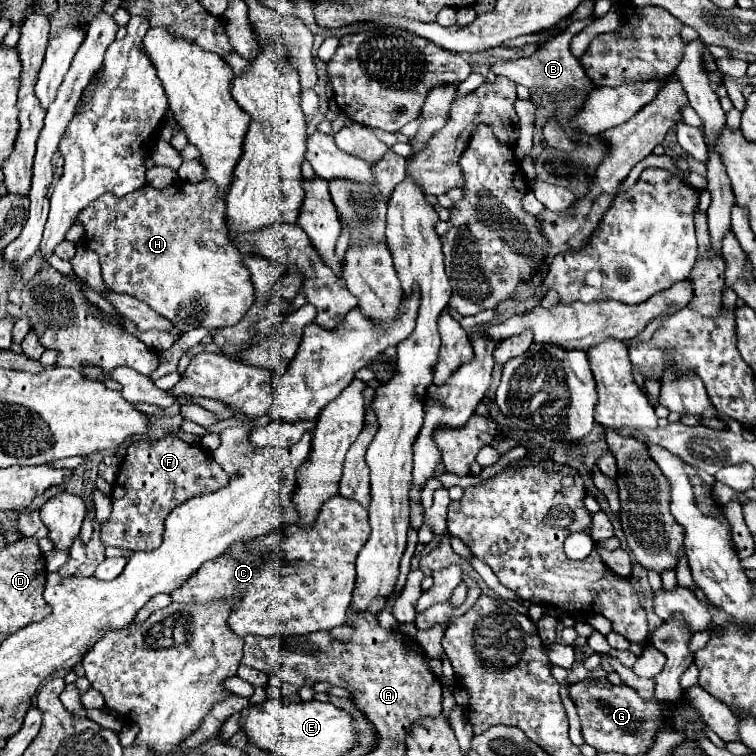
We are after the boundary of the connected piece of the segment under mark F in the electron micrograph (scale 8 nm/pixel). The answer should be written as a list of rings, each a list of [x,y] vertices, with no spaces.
[[[176,434],[160,440],[134,440],[124,462],[120,462],[112,484],[112,514],[102,526],[102,542],[128,550],[150,550],[162,542],[164,520],[172,508],[184,500],[216,492],[228,484],[226,472],[212,460],[210,452],[198,444],[188,444]]]

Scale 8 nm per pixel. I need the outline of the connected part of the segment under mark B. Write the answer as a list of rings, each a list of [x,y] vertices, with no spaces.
[[[591,15],[584,20],[571,23],[558,38],[552,38],[548,44],[544,44],[530,58],[512,58],[512,60],[506,60],[506,58],[500,58],[500,56],[488,56],[488,68],[494,72],[494,76],[504,76],[504,78],[508,78],[508,80],[512,80],[516,84],[526,86],[528,90],[532,90],[536,94],[556,94],[556,92],[564,92],[568,88],[580,88],[580,90],[592,88],[594,84],[584,74],[584,68],[578,64],[578,60],[566,48],[568,48],[568,44],[570,44],[570,40],[574,34],[581,32],[595,19],[596,16]]]

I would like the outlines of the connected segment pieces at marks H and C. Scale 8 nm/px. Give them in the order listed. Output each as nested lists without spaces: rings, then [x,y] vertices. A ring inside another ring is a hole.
[[[176,180],[172,186],[164,188],[164,190],[158,190],[150,184],[146,184],[144,188],[128,194],[128,196],[114,196],[114,194],[102,194],[100,198],[96,198],[92,204],[88,204],[88,208],[80,214],[80,224],[84,226],[86,230],[86,244],[100,256],[100,266],[102,266],[102,278],[104,278],[104,284],[114,290],[114,292],[120,292],[120,294],[130,294],[138,300],[144,300],[154,312],[158,312],[160,316],[164,316],[166,320],[170,320],[180,332],[188,332],[188,330],[194,330],[194,328],[218,328],[218,326],[230,326],[230,324],[236,324],[242,320],[244,312],[252,306],[254,302],[254,286],[252,286],[252,280],[250,280],[250,272],[248,268],[242,264],[242,258],[240,258],[240,252],[236,250],[236,246],[230,244],[230,240],[226,238],[226,202],[218,196],[218,188],[212,180],[202,180],[202,182],[196,182],[196,184],[190,184],[186,180]]]
[[[336,494],[324,502],[316,518],[316,524],[312,526],[306,526],[306,528],[290,526],[282,536],[270,532],[266,536],[248,540],[248,544],[240,544],[240,542],[232,544],[232,548],[228,548],[224,556],[204,564],[190,580],[186,580],[180,588],[176,588],[170,594],[172,602],[208,604],[216,598],[222,602],[224,600],[238,602],[228,616],[228,626],[238,636],[248,636],[248,634],[294,636],[294,634],[328,630],[346,620],[346,610],[348,610],[352,588],[354,588],[354,560],[360,548],[366,544],[368,532],[370,532],[368,510],[360,502]],[[278,552],[282,552],[288,558],[288,568],[280,566]]]

